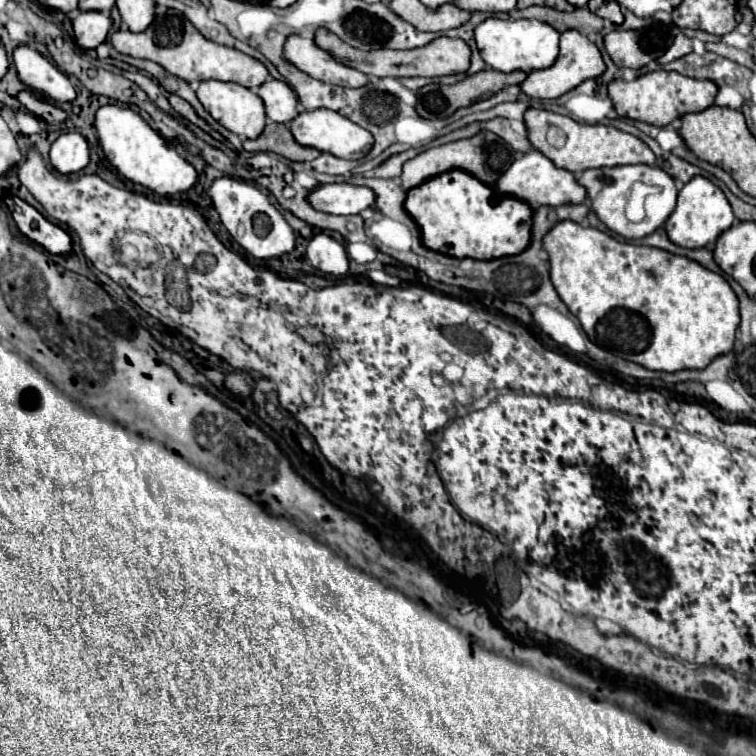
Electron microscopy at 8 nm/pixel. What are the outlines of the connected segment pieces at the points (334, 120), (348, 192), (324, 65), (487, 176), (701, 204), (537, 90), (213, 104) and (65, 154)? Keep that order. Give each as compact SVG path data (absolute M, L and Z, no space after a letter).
M328 108L300 112L290 122L290 132L292 132L292 136L294 136L294 140L298 144L310 146L310 148L316 148L320 152L328 152L328 154L332 154L336 158L346 158L346 160L364 158L370 152L372 144L374 144L374 138L370 136L370 132L366 132L358 124L346 120L344 116L338 116L338 112L330 112Z
M318 184L308 192L306 202L324 214L358 214L374 206L374 192L352 184Z
M292 34L284 42L284 58L294 64L300 72L322 80L326 84L336 84L344 88L360 88L368 84L368 76L336 62L328 52L318 48L314 40Z
M480 132L472 138L464 138L464 140L456 140L456 142L450 142L450 144L444 144L444 146L436 146L436 148L428 148L424 152L420 152L418 156L414 156L412 160L408 160L402 168L402 174L400 174L400 180L402 180L402 188L410 190L414 186L420 186L422 182L426 182L428 178L432 176L438 176L442 172L448 172L452 168L458 168L458 170L464 170L468 174L472 174L474 178L478 178L480 182L492 186L494 180L498 180L498 176L502 174L500 170L492 168L488 164L488 158L490 158L490 152L494 152L496 148L500 150L500 146L504 148L504 142L500 138L496 138L494 134L490 132Z
M694 176L684 188L678 192L678 202L674 212L666 220L668 238L682 248L702 248L706 244L714 244L718 236L734 224L732 208L718 186L714 186L708 178Z
M566 30L566 32L560 34L560 54L558 54L556 62L550 68L530 72L526 76L526 80L520 84L520 90L524 94L528 94L530 98L552 100L552 98L558 98L558 96L566 94L572 88L576 88L578 84L582 84L588 78L598 78L604 70L606 70L606 64L602 60L600 50L596 48L596 44L590 42L586 36L582 36L580 32Z
M204 80L200 82L196 96L200 100L200 104L206 108L206 112L220 122L226 130L234 132L240 138L258 138L262 134L262 128L266 124L266 114L264 114L264 104L260 100L258 94L254 94L252 90L236 84L236 82L218 82L218 80Z
M66 132L56 138L50 148L50 164L60 174L74 174L86 168L90 162L86 138L78 132Z

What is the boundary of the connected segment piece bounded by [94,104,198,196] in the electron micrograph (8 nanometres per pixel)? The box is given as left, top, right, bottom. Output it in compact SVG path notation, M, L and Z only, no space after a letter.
M106 104L96 112L94 126L106 160L134 184L150 188L162 196L186 192L196 184L198 174L194 166L188 164L172 146L168 146L164 138L154 132L138 112L116 104Z

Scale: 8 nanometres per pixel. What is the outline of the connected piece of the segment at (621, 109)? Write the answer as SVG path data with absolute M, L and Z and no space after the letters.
M648 72L644 76L638 76L632 82L626 80L612 80L608 84L608 96L614 104L614 110L622 118L640 120L652 126L668 126L676 118L688 112L702 112L708 106L714 104L718 86L710 80L694 80L688 76L682 76L678 72Z

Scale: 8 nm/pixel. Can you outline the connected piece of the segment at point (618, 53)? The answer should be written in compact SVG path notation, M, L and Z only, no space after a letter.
M614 30L604 36L604 48L612 62L620 68L640 70L650 62L650 56L640 50L638 36L632 30Z

